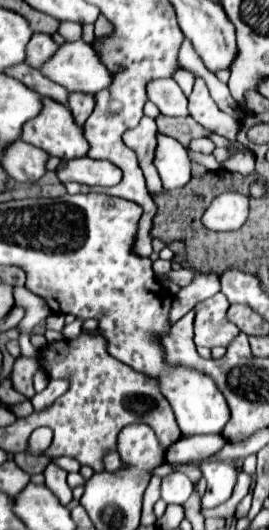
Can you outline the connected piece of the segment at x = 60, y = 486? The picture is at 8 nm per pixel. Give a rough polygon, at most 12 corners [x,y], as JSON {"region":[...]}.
{"region":[[54,462],[44,470],[46,486],[60,504],[72,502],[72,490],[66,484],[66,470]]}

